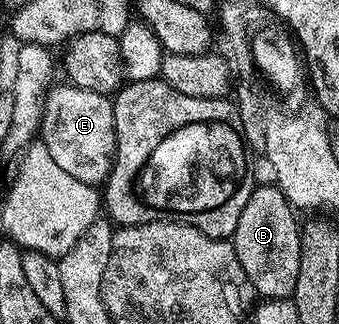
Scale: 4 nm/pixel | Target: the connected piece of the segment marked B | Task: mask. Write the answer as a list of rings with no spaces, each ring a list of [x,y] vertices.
[[[276,185],[254,186],[247,205],[243,205],[243,213],[239,213],[239,225],[231,242],[239,257],[239,265],[243,265],[243,273],[247,273],[254,292],[262,300],[290,298],[299,278],[301,232],[299,219],[293,214],[293,204]]]

